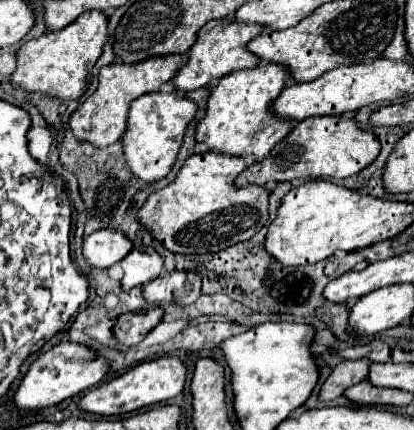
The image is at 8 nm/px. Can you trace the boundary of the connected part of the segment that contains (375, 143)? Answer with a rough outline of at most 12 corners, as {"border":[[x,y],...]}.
{"border":[[354,117],[300,121],[236,187],[344,179],[380,155]]}

